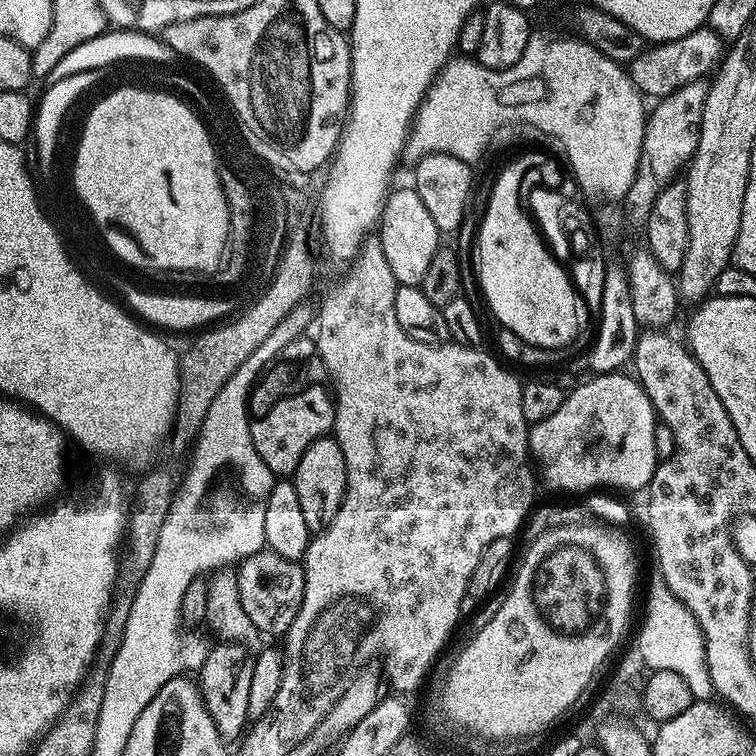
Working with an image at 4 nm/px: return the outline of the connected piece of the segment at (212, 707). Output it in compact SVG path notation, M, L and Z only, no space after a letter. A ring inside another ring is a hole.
M216 642L209 647L208 657L198 669L198 687L206 710L210 710L210 718L214 718L214 726L220 739L225 742L239 741L245 733L250 704L250 678L254 678L254 656L244 649L240 642Z

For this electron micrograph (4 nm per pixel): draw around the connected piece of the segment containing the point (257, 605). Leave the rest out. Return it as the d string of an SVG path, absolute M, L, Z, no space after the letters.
M265 546L261 552L255 552L239 561L234 573L238 598L246 618L250 618L257 633L265 632L268 636L283 637L284 631L294 620L294 614L300 609L304 593L304 570L297 561L282 558L282 554Z

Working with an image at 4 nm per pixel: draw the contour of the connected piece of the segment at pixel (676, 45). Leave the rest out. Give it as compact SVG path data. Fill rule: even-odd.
M705 26L682 38L647 47L641 56L632 60L630 75L636 89L645 97L669 96L671 92L690 82L711 77L720 67L725 51L726 44L722 37L711 26Z

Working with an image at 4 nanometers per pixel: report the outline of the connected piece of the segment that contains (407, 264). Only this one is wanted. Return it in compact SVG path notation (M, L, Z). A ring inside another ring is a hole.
M415 187L398 188L389 191L388 198L384 201L378 225L378 239L382 254L386 254L386 262L390 262L390 270L394 270L397 285L419 286L426 269L430 267L430 258L434 258L434 254L442 246L442 233L438 226L434 226L434 218L430 218L430 213L422 203L422 198L418 198Z

